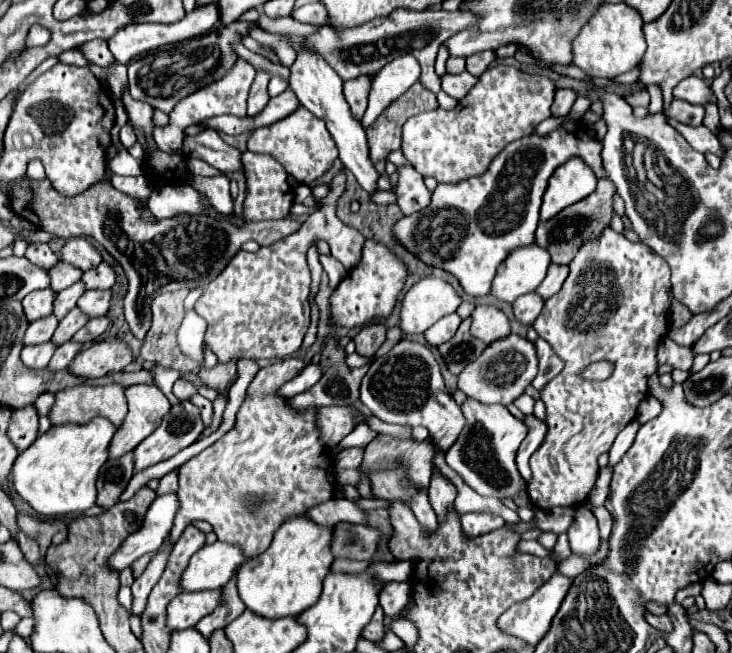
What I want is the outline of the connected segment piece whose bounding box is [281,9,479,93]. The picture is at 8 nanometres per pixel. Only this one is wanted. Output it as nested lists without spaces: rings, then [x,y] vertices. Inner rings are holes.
[[[397,9],[387,17],[373,19],[371,23],[363,23],[359,27],[333,27],[323,25],[313,35],[281,35],[285,37],[291,47],[299,53],[301,49],[311,49],[317,55],[321,55],[341,79],[355,79],[357,75],[371,75],[383,67],[383,63],[389,63],[391,59],[397,59],[401,55],[413,55],[421,65],[421,77],[419,83],[433,93],[441,91],[441,79],[435,73],[435,57],[437,49],[443,41],[447,41],[457,31],[463,31],[467,27],[475,27],[479,23],[479,15],[467,9],[457,11],[409,11],[409,9]]]

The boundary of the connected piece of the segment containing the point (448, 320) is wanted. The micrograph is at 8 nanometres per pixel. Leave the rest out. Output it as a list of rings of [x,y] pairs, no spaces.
[[[451,313],[451,315],[439,319],[435,325],[431,325],[423,335],[425,335],[425,339],[427,339],[429,345],[439,347],[441,343],[445,343],[447,339],[453,337],[453,333],[457,331],[459,323],[461,323],[461,319],[457,317],[457,313]]]

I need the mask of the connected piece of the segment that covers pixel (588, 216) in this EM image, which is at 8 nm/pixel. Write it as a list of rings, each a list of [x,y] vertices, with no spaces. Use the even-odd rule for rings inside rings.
[[[599,179],[599,185],[591,195],[587,195],[585,199],[581,199],[579,203],[575,203],[571,207],[565,207],[555,217],[539,223],[539,227],[535,231],[535,243],[549,251],[551,263],[567,265],[575,257],[575,251],[579,251],[583,241],[597,239],[601,235],[603,227],[607,227],[611,221],[611,213],[613,213],[611,197],[613,197],[613,193],[615,193],[615,185],[609,179]]]

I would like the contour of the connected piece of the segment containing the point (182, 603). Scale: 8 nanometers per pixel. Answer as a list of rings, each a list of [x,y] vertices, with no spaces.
[[[199,591],[199,593],[181,593],[167,605],[167,627],[171,631],[197,625],[197,621],[219,605],[219,591]]]

